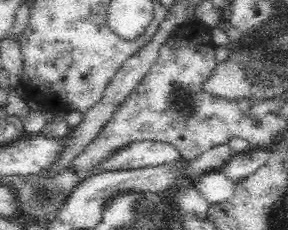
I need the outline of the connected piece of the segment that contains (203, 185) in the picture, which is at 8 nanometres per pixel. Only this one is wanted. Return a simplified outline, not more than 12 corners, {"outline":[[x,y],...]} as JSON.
{"outline":[[223,171],[190,182],[210,205],[228,201],[235,182]]}

